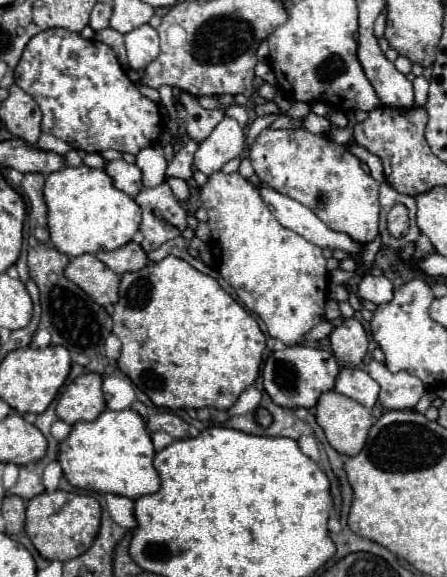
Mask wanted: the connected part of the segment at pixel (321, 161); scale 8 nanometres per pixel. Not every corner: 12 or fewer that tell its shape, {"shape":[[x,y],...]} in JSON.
{"shape":[[270,129],[260,181],[360,245],[376,239],[380,183],[346,145]]}

